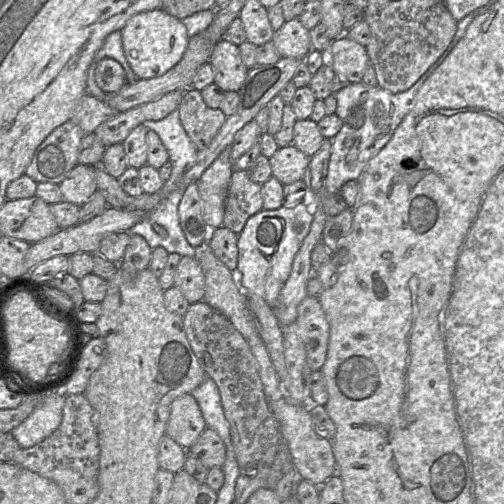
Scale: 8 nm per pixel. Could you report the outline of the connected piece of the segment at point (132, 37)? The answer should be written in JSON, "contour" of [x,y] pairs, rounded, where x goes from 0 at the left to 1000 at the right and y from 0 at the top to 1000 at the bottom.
{"contour":[[[319,16],[264,30],[238,60],[246,109],[272,159],[323,149],[361,115],[373,87],[373,69],[359,40]]]}

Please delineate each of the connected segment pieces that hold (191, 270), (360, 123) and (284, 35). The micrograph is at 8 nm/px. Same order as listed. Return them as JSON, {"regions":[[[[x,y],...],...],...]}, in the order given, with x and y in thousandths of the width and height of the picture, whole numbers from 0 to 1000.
{"regions":[[[[359,510],[345,546],[345,567],[357,575],[375,603],[403,595],[407,552],[393,512]]],[[[956,12],[942,18],[907,44],[907,62],[885,99],[810,179],[778,185],[754,171],[734,173],[712,163],[696,165],[657,187],[665,188],[669,200],[665,226],[679,238],[679,252],[657,278],[651,343],[639,373],[645,381],[675,381],[677,371],[688,359],[712,357],[734,315],[746,310],[770,284],[802,232],[821,212],[825,187],[833,173],[897,103],[935,44],[968,16],[966,12]]],[[[593,38],[567,42],[554,60],[544,62],[538,81],[558,113],[601,119],[619,99],[613,60]]]]}

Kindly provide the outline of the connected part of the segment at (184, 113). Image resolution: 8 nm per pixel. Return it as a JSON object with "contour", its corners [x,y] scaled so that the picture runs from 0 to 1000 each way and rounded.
{"contour":[[[385,175],[365,181],[351,218],[367,262],[393,300],[415,290],[450,234],[435,214],[413,212],[399,183]]]}

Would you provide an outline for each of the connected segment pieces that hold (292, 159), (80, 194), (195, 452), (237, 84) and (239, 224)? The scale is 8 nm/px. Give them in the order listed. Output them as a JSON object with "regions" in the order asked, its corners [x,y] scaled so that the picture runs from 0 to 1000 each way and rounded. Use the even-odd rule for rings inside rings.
{"regions":[[[[581,286],[554,292],[534,313],[540,349],[560,367],[579,365],[609,349],[615,312]]],[[[153,325],[115,367],[125,399],[161,411],[175,401],[192,379],[190,331]]],[[[413,845],[369,895],[389,907],[413,931],[440,927],[448,909],[448,889],[442,875],[431,857]]],[[[440,75],[425,91],[415,125],[425,137],[425,167],[444,183],[474,181],[494,137],[480,121],[470,89]]],[[[464,337],[448,389],[442,448],[474,464],[490,437],[520,415],[520,367],[498,359],[488,337]]]]}

